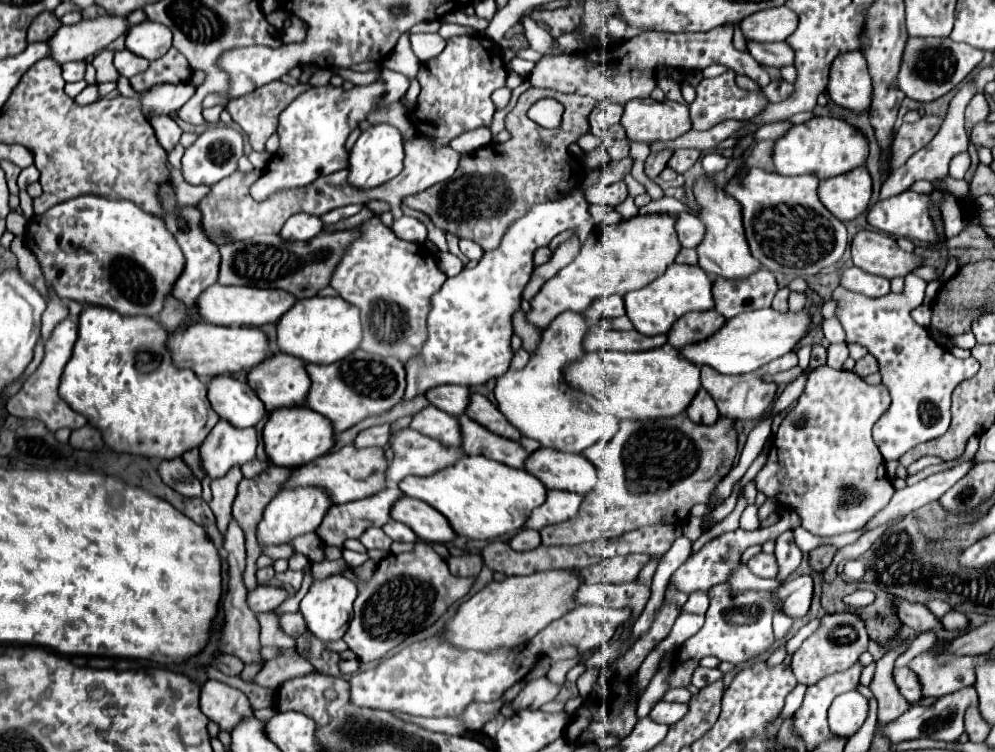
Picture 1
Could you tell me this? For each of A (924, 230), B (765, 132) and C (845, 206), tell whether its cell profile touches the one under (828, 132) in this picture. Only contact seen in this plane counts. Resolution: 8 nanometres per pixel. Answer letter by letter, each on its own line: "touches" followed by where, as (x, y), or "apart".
A: apart
B: touches (784, 132)
C: touches (842, 173)

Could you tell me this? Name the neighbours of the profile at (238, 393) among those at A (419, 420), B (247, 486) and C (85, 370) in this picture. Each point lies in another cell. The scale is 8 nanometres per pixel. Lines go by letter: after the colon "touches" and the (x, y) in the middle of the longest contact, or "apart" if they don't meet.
A: apart
B: apart
C: touches (210, 402)

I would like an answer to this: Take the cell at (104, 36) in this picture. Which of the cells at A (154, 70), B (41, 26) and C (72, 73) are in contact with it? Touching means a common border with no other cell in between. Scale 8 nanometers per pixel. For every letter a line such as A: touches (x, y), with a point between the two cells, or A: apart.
A: apart
B: touches (55, 32)
C: touches (74, 60)

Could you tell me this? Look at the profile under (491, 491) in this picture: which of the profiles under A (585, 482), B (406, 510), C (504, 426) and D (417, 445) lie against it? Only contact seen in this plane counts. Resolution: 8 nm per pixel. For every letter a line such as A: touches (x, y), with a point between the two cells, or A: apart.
A: touches (536, 477)
B: touches (435, 510)
C: apart
D: touches (430, 474)

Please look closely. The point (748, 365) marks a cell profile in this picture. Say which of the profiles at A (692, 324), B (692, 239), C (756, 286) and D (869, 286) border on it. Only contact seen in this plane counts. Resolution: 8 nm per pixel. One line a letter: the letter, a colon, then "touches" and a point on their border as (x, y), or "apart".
A: touches (704, 338)
B: apart
C: touches (748, 311)
D: apart

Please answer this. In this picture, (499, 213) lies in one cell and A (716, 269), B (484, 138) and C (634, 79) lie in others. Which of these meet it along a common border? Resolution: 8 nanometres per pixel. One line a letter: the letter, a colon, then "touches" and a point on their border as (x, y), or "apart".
A: apart
B: touches (477, 149)
C: touches (569, 92)

